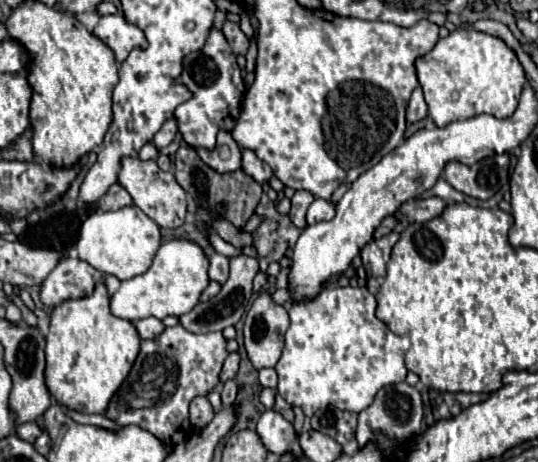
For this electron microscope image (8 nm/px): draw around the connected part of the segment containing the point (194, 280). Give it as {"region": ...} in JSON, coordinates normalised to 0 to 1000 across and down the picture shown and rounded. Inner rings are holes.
{"region":[[[346,517],[309,522],[290,543],[286,565],[271,591],[227,608],[223,626],[204,643],[204,673],[223,690],[238,690],[242,699],[271,686],[290,686],[297,695],[312,682],[335,686],[368,656],[372,634],[383,626],[383,617],[387,561],[372,530]]]}

